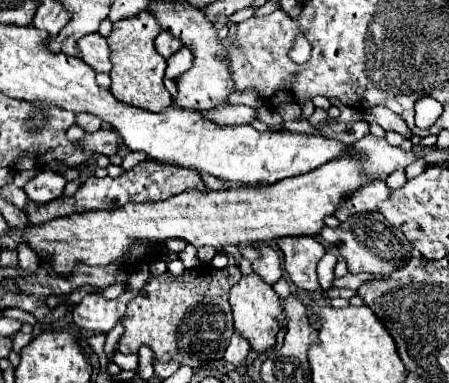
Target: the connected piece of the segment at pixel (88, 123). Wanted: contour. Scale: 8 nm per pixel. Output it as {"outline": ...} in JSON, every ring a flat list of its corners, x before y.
{"outline":[[76,114,76,126,80,126,86,132,96,132,102,126,102,120,94,114]]}

